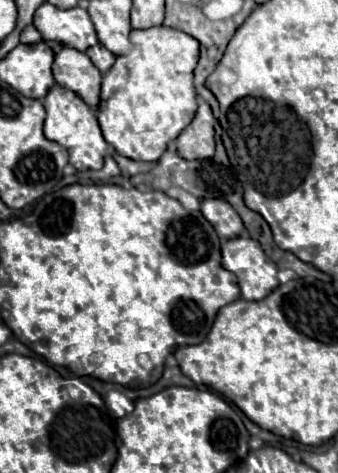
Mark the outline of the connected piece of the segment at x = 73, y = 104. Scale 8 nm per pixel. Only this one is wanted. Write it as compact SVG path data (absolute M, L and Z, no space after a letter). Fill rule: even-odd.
M56 84L50 88L50 92L42 98L44 110L46 110L46 120L44 120L44 136L52 142L58 142L64 146L70 154L70 164L84 172L84 170L98 170L102 168L102 160L108 150L108 142L102 136L100 124L96 120L96 114L92 108L72 90Z

